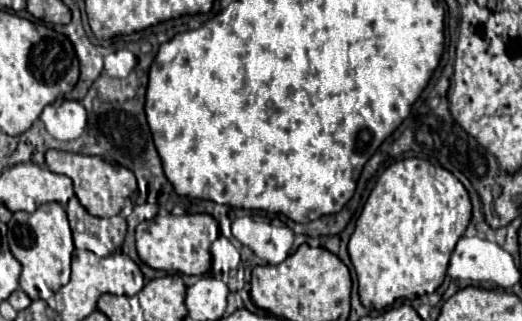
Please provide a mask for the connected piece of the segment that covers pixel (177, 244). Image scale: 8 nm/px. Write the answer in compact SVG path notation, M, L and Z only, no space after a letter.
M209 214L158 215L137 226L137 254L147 266L155 270L201 276L211 268L209 246L217 236L219 224Z

